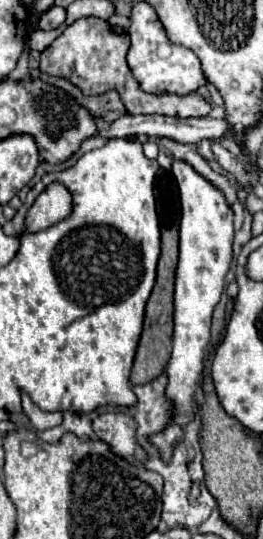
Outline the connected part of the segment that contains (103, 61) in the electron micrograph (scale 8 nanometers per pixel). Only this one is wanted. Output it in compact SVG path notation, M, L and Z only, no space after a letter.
M93 16L79 18L77 22L67 26L65 32L51 42L51 46L47 46L41 52L39 70L51 76L69 80L73 86L81 88L83 94L87 96L97 96L109 90L117 90L129 114L165 114L165 116L179 116L179 118L207 116L209 102L201 98L201 94L197 92L191 92L191 94L143 92L127 66L127 50L129 50L129 36L115 34L107 20L99 20Z

